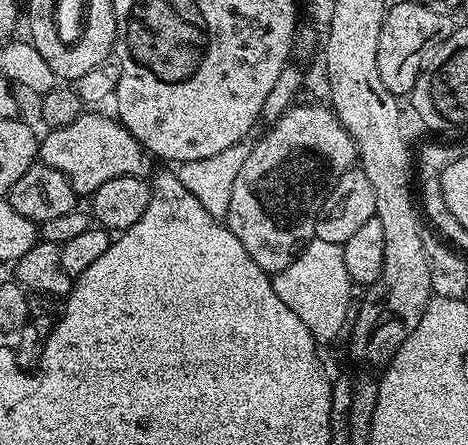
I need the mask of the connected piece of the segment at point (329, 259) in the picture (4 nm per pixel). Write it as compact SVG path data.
M314 238L305 246L305 248L298 254L298 257L291 263L284 271L273 276L274 290L280 299L292 311L295 311L299 316L300 321L308 327L308 331L313 335L315 342L324 345L334 340L347 326L350 312L352 309L352 291L354 291L354 284L350 280L347 273L347 268L344 264L344 255L342 246L336 243L329 243L327 240L320 240Z

